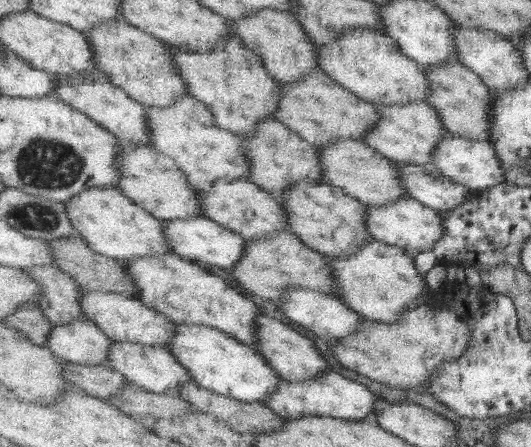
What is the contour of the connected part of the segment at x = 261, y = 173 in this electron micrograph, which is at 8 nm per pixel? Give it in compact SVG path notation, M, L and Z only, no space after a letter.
M274 118L259 123L250 134L244 136L247 154L251 161L250 181L273 194L280 195L291 189L293 183L310 179L323 183L323 165L319 146L311 144L286 125Z

